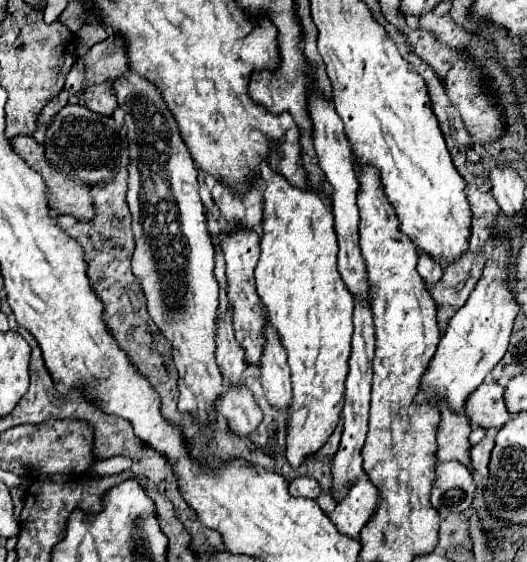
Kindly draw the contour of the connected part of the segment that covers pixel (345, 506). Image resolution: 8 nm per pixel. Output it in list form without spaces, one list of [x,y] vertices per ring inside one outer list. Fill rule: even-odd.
[[[361,479],[355,485],[351,485],[347,497],[337,503],[333,513],[329,513],[329,519],[339,529],[339,533],[357,539],[359,531],[371,517],[373,509],[379,505],[379,493],[373,487],[369,479]]]

